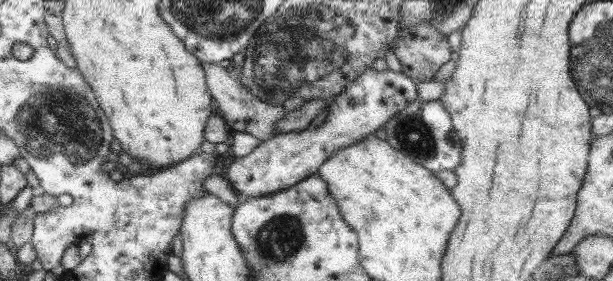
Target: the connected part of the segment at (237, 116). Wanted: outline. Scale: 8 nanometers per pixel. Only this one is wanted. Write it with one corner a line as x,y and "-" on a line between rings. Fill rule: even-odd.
204,63
203,73
207,75
208,90
211,90
212,98
216,101
216,113
228,126
236,131
250,133
261,141
277,134
275,124
287,116
283,105
270,106
252,96
238,78
234,80
230,77
225,65

